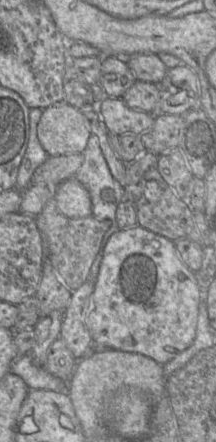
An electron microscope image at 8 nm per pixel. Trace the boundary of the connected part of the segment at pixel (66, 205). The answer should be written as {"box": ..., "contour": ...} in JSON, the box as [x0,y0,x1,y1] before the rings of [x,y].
{"box":[54,177,92,218],"contour":[[[74,177],[62,182],[54,200],[58,211],[68,218],[92,216],[92,203],[87,189]]]}

